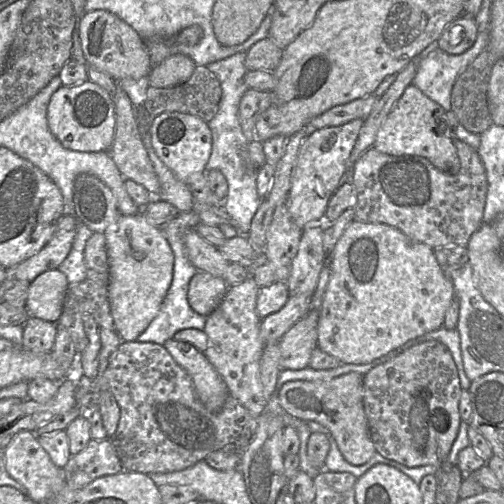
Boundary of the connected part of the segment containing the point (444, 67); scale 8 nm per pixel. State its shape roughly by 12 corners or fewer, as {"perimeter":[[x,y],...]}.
{"perimeter":[[478,33],[462,54],[436,45],[419,57],[412,84],[451,110],[453,85],[487,49]]}

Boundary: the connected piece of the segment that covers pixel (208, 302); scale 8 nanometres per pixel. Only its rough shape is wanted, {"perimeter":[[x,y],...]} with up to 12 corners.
{"perimeter":[[197,271],[189,305],[208,317],[228,288],[222,278]]}

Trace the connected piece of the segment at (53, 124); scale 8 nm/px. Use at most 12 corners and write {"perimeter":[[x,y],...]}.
{"perimeter":[[91,82],[61,85],[47,107],[63,147],[109,151],[114,97]]}

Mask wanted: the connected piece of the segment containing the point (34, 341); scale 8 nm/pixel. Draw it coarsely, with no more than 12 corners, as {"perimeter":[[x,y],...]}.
{"perimeter":[[37,317],[24,324],[22,346],[49,353],[57,325]]}

